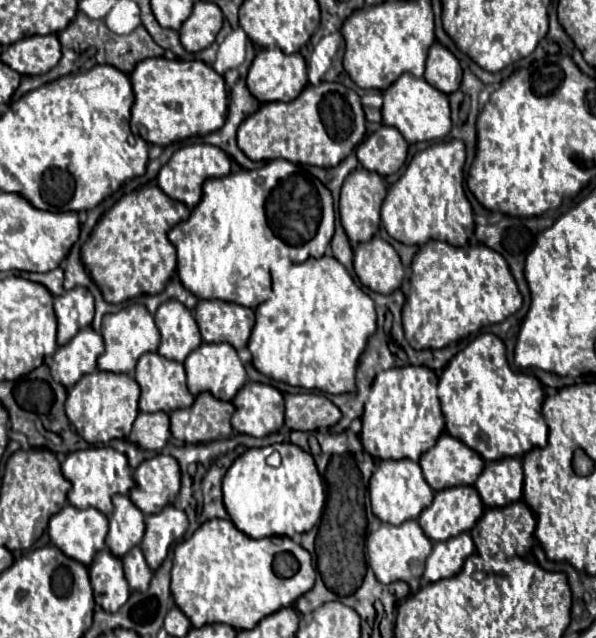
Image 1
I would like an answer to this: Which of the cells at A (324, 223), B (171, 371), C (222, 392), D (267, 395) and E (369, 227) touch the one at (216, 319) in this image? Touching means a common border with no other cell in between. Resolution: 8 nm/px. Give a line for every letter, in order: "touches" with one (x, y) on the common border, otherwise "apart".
A: touches (227, 301)
B: apart
C: touches (223, 342)
D: apart
E: apart

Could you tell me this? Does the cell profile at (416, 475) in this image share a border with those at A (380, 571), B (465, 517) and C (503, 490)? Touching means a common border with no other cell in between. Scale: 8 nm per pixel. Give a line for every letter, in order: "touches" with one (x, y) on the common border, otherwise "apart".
A: touches (402, 522)
B: touches (428, 506)
C: apart

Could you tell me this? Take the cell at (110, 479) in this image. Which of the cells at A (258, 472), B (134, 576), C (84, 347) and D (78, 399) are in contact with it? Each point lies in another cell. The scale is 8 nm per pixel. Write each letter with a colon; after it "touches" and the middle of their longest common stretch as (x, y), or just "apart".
A: apart
B: apart
C: apart
D: touches (101, 444)

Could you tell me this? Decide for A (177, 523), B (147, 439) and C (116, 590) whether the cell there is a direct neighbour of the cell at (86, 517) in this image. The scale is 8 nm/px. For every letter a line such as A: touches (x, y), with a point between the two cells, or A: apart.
A: apart
B: apart
C: touches (95, 555)

